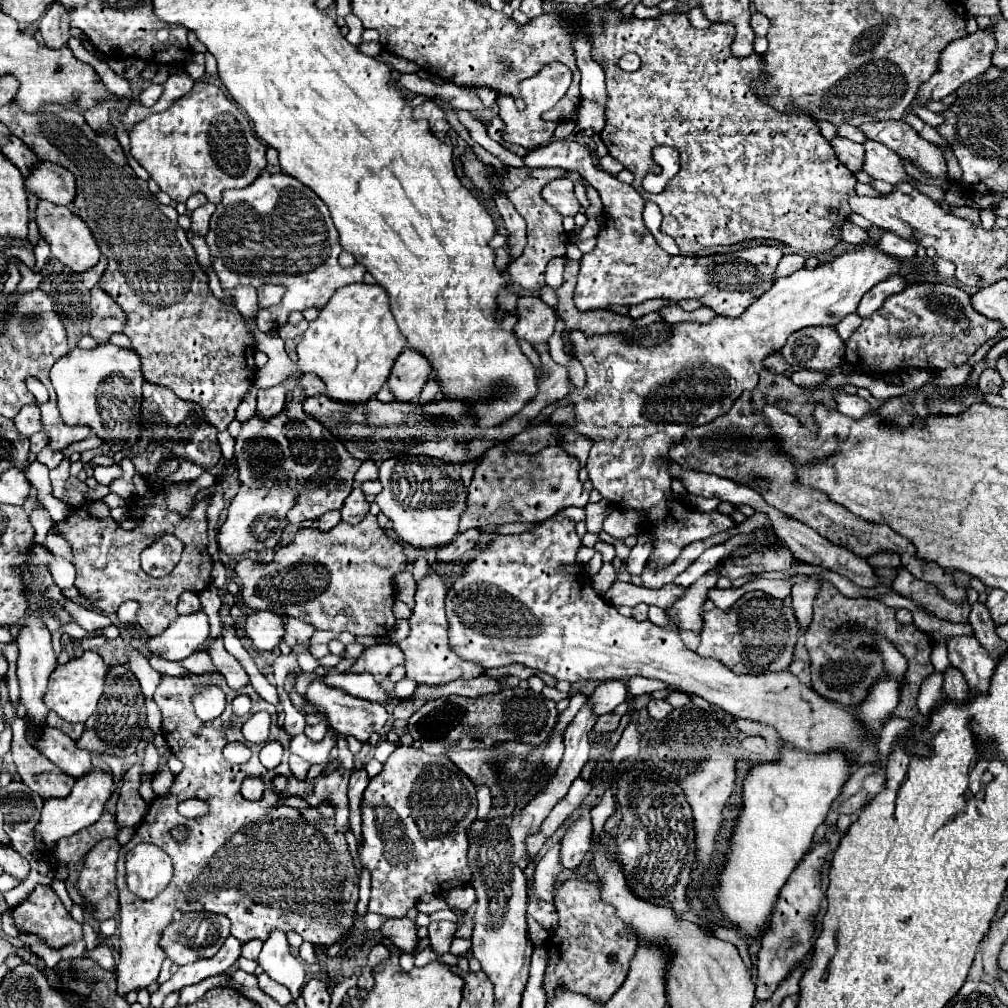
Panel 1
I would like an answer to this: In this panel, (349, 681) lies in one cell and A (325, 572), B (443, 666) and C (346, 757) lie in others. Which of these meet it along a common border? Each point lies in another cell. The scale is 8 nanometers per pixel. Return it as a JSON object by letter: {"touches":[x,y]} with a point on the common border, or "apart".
{"A":"apart","B":"apart","C":"apart"}

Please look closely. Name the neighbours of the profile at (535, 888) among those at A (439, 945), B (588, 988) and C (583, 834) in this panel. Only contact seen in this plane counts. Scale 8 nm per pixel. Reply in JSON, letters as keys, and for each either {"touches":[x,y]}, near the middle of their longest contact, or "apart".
{"A":"apart","B":{"touches":[554,893]},"C":{"touches":[559,856]}}

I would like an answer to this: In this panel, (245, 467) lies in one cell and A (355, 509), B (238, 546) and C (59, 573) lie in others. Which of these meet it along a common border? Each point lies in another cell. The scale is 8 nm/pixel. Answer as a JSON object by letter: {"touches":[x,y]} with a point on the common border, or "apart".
{"A":{"touches":[346,498]},"B":{"touches":[276,486]},"C":"apart"}

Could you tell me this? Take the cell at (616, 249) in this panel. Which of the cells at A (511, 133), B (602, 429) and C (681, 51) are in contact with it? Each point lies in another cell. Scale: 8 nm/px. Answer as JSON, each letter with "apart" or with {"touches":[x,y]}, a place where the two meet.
{"A":{"touches":[540,145]},"B":{"touches":[750,305]},"C":{"touches":[638,192]}}

